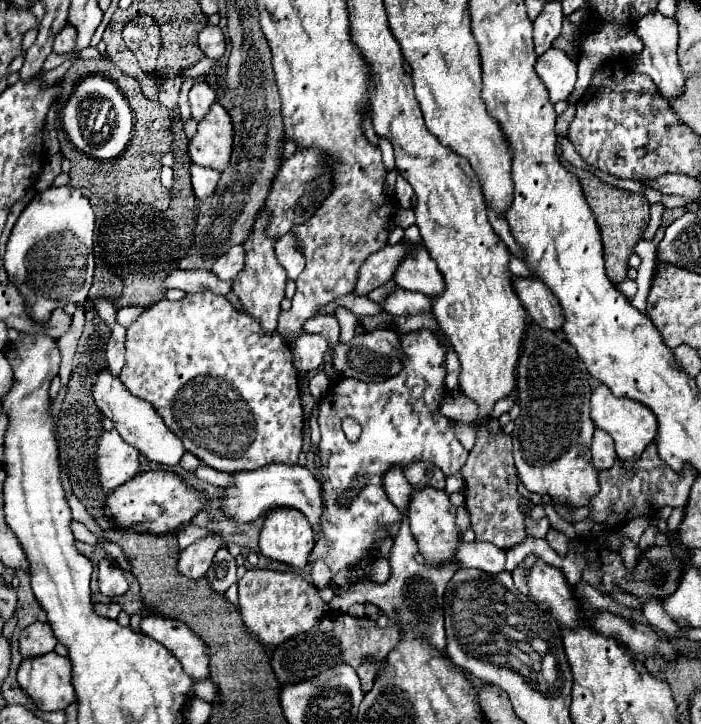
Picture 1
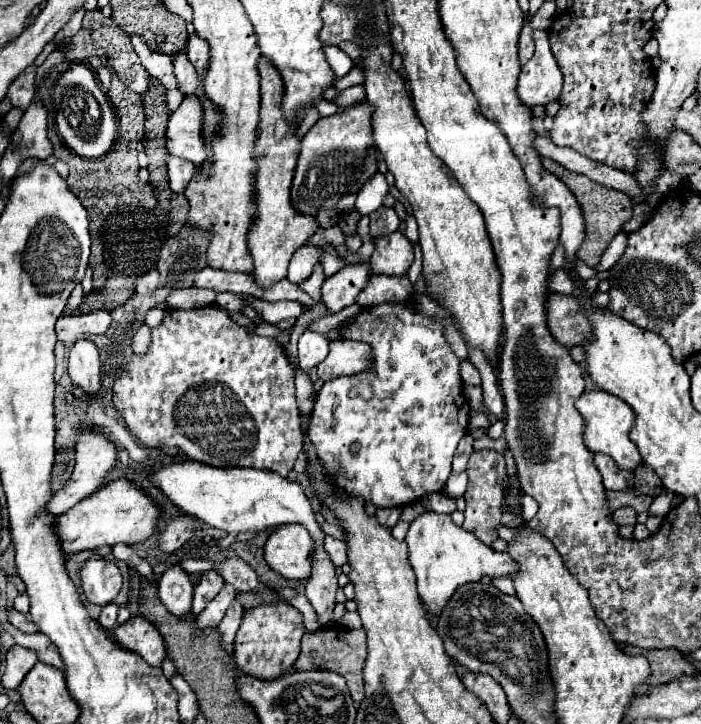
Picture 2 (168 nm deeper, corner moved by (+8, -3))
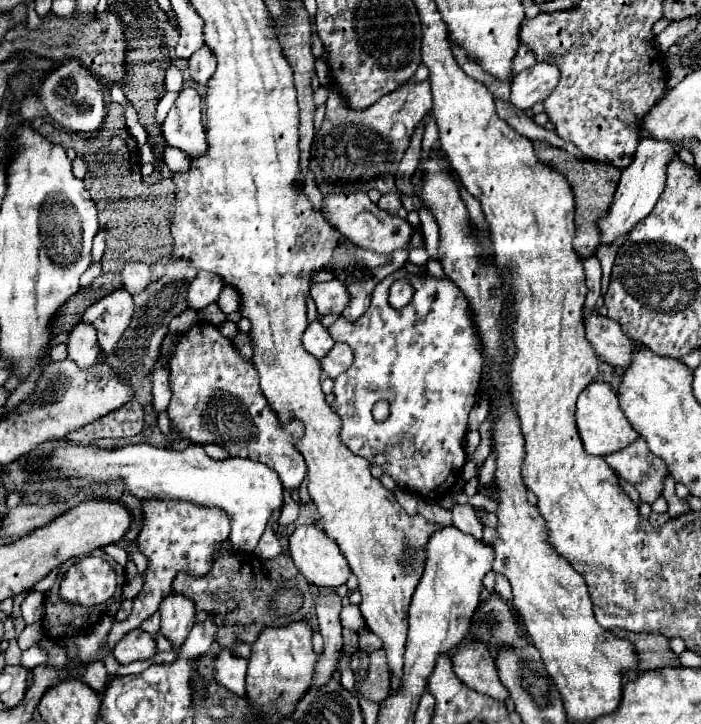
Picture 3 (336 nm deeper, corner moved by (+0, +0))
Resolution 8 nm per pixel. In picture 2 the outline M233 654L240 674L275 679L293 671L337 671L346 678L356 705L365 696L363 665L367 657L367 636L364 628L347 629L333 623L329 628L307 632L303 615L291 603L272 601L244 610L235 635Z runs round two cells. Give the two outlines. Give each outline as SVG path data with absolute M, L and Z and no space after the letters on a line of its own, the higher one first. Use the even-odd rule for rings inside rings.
M272 601L244 610L233 644L237 670L240 674L257 679L275 679L280 677L280 674L291 672L292 664L300 653L305 632L307 630L303 623L303 615L291 603Z
M337 623L329 628L305 632L300 645L300 653L292 664L293 671L331 670L340 672L346 678L350 695L355 704L361 703L365 696L363 665L367 657L367 636L364 628L347 629Z

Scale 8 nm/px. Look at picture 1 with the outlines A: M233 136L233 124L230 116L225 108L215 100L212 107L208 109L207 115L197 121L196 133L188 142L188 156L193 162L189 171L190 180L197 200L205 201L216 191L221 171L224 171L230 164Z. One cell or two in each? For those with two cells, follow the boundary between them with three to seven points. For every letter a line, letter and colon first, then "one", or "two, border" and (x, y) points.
A: two, border (193, 163), (209, 166), (220, 171)

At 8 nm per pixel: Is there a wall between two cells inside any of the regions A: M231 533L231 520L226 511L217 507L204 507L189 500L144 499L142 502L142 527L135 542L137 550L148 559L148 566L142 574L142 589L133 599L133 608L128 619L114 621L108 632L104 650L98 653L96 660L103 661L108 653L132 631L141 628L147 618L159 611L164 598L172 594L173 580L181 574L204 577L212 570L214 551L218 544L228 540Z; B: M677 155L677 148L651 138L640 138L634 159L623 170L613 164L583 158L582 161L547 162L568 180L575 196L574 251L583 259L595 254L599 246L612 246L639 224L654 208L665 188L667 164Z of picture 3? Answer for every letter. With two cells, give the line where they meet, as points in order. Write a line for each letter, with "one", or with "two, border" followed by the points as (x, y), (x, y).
A: one
B: two, border (621, 170), (607, 210), (598, 218), (596, 223), (599, 245)

